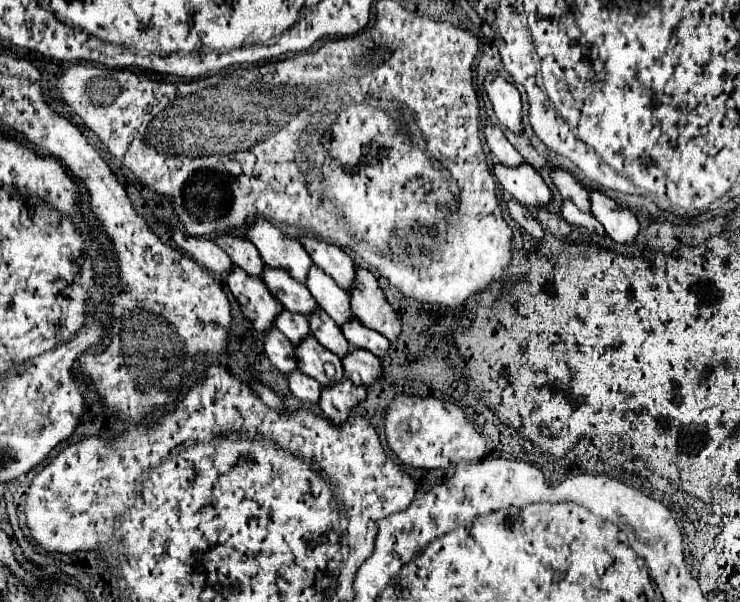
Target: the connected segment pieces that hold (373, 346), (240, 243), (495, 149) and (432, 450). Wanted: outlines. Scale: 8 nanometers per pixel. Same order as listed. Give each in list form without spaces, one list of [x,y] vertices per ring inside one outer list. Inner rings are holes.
[[[350,319],[346,325],[342,325],[342,333],[344,333],[344,337],[348,339],[350,345],[354,345],[358,349],[366,349],[380,359],[388,353],[390,341],[384,339],[378,331],[360,325],[356,319]]]
[[[222,235],[216,239],[216,245],[222,247],[230,255],[236,267],[244,269],[248,275],[260,277],[260,269],[264,269],[264,261],[258,249],[250,241],[234,237],[234,235]]]
[[[486,125],[484,133],[486,133],[486,143],[488,143],[494,159],[498,159],[498,163],[502,163],[506,167],[516,167],[516,165],[524,163],[522,155],[512,147],[512,143],[504,137],[504,133],[500,129],[496,129],[494,125]]]
[[[396,397],[386,413],[386,441],[404,465],[422,469],[448,469],[458,461],[478,461],[486,453],[484,437],[466,421],[464,411],[434,397]]]

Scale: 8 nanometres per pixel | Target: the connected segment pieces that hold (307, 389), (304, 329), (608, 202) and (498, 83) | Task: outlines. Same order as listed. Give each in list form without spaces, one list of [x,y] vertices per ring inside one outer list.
[[[294,371],[292,375],[288,375],[288,383],[290,383],[290,391],[294,397],[298,397],[302,403],[312,403],[318,405],[320,401],[320,385],[316,379],[312,377],[304,377],[304,373]]]
[[[282,311],[276,317],[276,327],[292,341],[292,345],[298,345],[298,341],[302,341],[304,337],[310,337],[308,319],[304,315],[300,315],[300,313]]]
[[[592,191],[590,201],[592,201],[592,215],[604,225],[606,233],[616,243],[626,245],[638,237],[640,223],[632,209],[618,205],[614,199],[610,199],[600,191]]]
[[[496,73],[486,75],[484,87],[486,87],[486,93],[488,93],[492,105],[494,105],[494,113],[498,117],[498,121],[504,127],[508,127],[514,135],[522,135],[524,133],[522,103],[520,103],[518,89]]]

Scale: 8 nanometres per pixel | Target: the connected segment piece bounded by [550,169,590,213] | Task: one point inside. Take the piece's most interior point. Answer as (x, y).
(570, 188)

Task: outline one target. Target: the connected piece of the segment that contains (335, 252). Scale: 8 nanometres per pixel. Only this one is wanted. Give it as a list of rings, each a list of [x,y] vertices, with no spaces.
[[[302,237],[300,243],[324,273],[328,273],[342,289],[346,289],[346,293],[352,291],[356,277],[356,263],[350,259],[348,253],[344,253],[336,245],[312,237]]]

